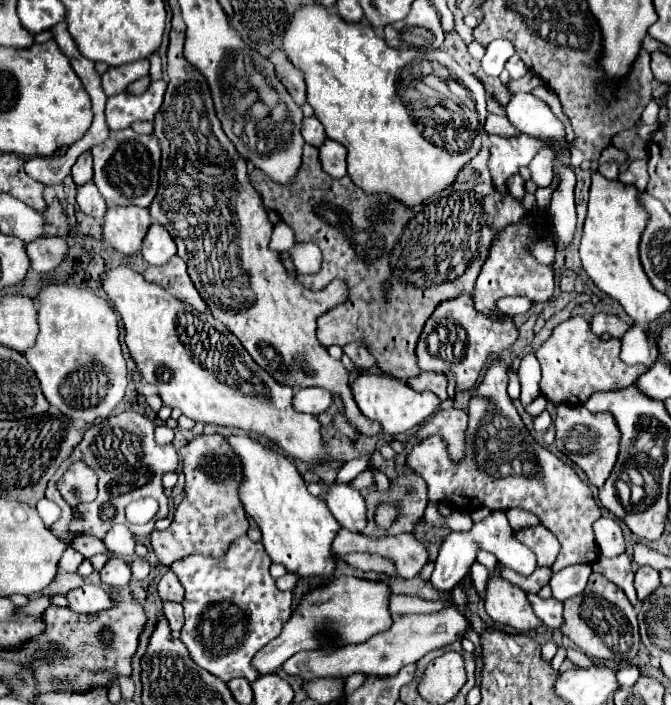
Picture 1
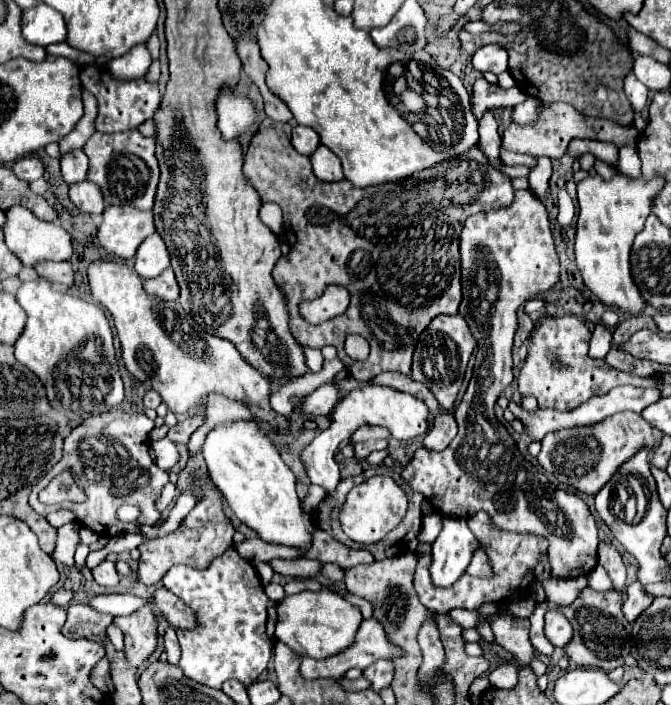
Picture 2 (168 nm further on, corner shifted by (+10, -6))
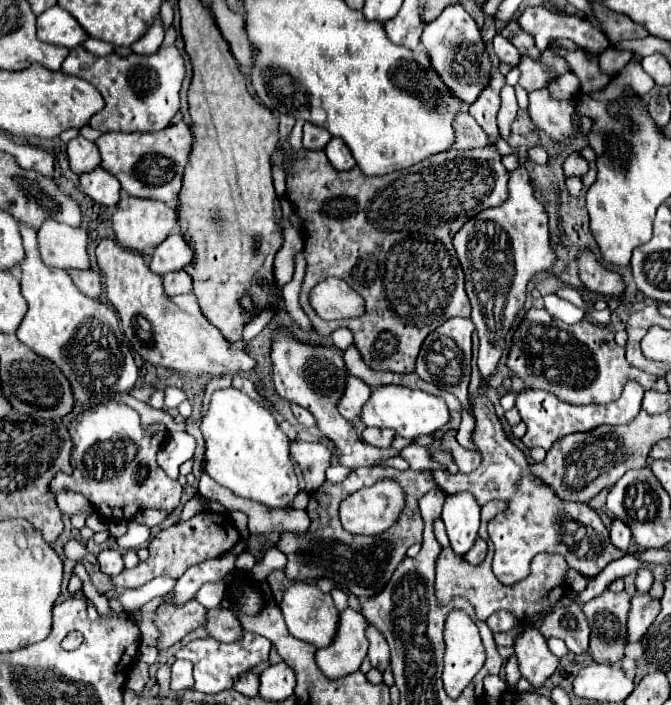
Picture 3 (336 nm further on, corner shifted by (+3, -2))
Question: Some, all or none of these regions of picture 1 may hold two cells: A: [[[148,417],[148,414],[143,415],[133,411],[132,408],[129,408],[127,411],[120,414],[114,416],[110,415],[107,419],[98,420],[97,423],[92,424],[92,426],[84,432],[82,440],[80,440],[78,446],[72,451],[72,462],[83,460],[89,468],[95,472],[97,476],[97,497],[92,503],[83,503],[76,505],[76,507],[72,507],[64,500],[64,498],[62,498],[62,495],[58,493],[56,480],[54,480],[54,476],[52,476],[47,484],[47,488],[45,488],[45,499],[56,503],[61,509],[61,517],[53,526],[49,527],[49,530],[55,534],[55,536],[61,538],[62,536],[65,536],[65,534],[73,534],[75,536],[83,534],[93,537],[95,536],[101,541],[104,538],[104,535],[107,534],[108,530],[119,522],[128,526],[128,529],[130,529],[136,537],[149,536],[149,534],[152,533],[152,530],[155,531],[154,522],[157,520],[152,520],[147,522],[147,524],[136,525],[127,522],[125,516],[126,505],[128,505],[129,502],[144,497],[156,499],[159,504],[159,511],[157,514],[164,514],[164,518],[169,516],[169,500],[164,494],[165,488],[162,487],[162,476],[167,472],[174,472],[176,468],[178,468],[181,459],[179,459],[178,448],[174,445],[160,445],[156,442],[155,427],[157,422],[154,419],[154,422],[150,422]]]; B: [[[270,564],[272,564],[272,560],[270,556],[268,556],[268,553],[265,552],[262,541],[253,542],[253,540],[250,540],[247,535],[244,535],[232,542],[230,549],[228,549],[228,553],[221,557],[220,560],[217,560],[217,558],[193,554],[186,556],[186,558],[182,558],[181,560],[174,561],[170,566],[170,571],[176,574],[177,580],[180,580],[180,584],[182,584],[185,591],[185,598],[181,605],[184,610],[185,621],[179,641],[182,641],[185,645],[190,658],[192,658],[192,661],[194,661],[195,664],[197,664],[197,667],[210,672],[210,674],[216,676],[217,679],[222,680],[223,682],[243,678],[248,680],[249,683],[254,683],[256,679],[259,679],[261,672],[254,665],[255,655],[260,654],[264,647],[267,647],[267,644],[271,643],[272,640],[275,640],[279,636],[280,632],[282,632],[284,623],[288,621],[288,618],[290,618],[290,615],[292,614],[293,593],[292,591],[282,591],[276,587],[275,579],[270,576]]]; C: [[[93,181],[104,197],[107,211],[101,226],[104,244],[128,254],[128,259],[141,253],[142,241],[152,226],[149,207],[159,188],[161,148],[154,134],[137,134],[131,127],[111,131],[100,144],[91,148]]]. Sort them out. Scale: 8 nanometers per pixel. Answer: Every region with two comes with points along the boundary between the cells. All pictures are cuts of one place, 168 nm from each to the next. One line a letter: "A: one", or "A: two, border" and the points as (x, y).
A: one
B: one
C: two, border (107, 207), (132, 204), (148, 208)

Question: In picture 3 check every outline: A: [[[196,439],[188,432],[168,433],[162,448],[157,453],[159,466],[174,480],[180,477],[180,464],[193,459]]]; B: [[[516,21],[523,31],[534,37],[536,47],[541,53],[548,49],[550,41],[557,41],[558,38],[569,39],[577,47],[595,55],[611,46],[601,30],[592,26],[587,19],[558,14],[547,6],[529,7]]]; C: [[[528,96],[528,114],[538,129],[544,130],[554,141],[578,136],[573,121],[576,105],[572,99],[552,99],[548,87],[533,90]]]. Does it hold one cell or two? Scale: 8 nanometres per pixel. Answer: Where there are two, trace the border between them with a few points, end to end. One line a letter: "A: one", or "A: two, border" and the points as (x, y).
A: one
B: one
C: one

